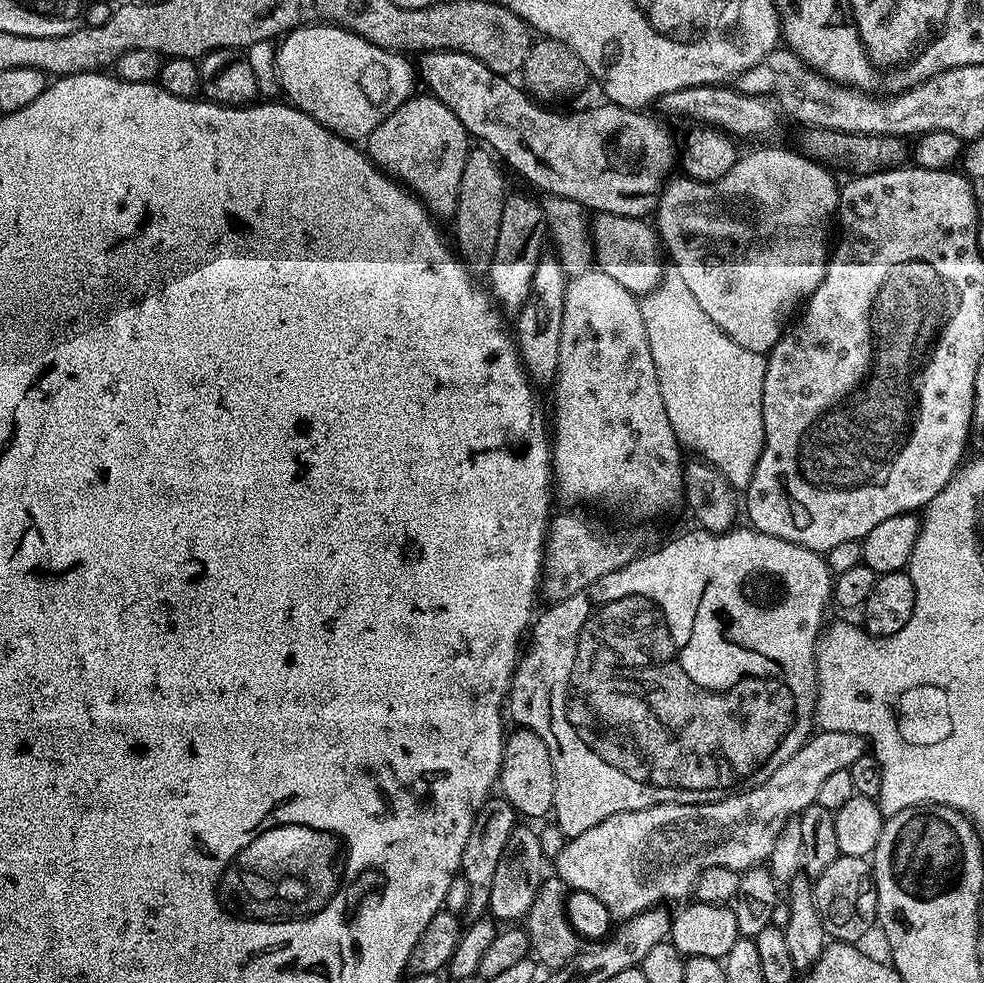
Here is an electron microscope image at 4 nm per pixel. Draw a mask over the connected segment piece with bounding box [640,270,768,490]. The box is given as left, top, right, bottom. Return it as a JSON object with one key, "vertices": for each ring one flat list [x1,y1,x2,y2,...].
{"vertices":[[675,270,665,271,660,285,640,300,640,309,646,322,650,354,654,354,654,370,658,374,666,418,670,418,670,426,674,426,674,434,689,453,692,451,692,454,703,457,734,489,747,489,764,449,762,386,768,365,765,354,743,349,728,337,702,310,681,274]]}

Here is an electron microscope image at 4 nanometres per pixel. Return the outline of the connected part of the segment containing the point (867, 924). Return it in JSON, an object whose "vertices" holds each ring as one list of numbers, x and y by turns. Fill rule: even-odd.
{"vertices":[[841,856,830,866,819,869,814,880,814,898,818,918,825,933,833,941,856,944,877,923,876,883,872,880,872,865,863,856]]}

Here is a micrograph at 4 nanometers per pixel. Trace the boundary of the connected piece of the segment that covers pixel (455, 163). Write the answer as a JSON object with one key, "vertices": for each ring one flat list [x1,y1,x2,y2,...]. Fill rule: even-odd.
{"vertices":[[414,94,402,104,378,130,374,130,366,141,366,151,377,168,383,168,389,176,400,181,410,192,415,192,428,206,433,217,455,217,458,206,458,194,462,186,462,170,466,166,466,158,470,151,470,137,462,126,458,114,450,110,437,96,431,94]]}

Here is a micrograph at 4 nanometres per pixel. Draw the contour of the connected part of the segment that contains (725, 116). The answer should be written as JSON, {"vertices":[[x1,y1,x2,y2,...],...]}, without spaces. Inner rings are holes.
{"vertices":[[703,84,690,86,682,90,674,90,670,94,660,97,658,108,668,116,686,116,704,126,715,126,733,137,740,136,768,136,776,128,775,107,763,96,747,96,745,92,732,86,717,86]]}

